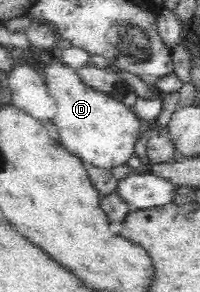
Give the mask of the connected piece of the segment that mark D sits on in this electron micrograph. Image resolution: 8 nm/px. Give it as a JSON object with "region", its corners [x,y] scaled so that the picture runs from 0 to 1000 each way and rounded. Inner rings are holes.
{"region":[[[305,205],[240,209],[240,229],[225,216],[220,247],[230,284],[290,356],[290,387],[260,425],[295,452],[295,490],[390,534],[425,565],[550,582],[640,558],[640,545],[670,531],[690,462],[725,435],[680,387],[560,329],[420,291],[375,240]]]}

